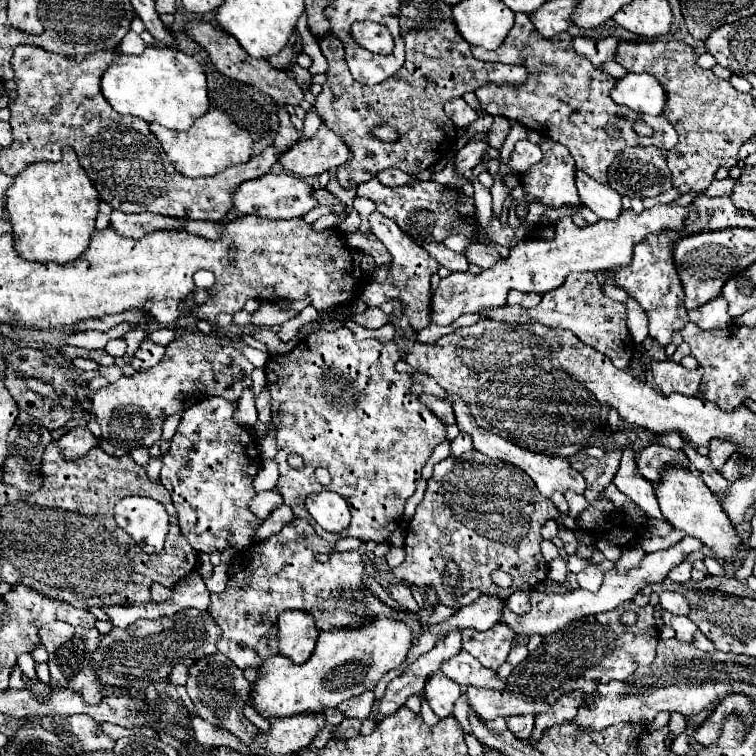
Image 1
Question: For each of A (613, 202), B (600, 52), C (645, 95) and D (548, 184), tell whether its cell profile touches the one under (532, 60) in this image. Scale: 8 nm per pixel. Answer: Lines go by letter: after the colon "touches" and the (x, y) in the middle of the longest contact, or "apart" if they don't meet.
A: touches (591, 176)
B: touches (582, 56)
C: touches (628, 106)
D: touches (563, 146)

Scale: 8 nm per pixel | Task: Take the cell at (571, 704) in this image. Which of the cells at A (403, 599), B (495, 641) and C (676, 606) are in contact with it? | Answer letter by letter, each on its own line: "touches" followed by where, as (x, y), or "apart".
A: apart
B: apart
C: apart

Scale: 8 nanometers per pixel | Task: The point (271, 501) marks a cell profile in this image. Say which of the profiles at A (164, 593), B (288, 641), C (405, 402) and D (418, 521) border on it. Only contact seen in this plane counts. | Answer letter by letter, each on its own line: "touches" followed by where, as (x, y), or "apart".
A: apart
B: apart
C: touches (280, 494)
D: apart

